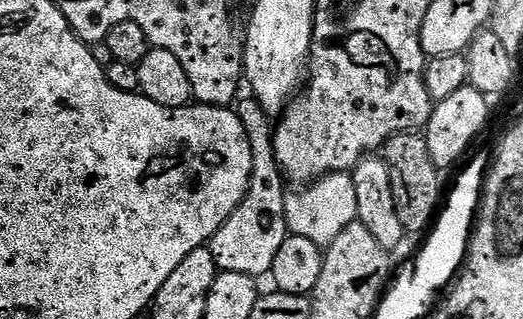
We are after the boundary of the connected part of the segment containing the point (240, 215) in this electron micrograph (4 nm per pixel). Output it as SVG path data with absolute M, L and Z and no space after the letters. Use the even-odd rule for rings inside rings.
M252 160L251 185L230 217L217 229L210 241L215 266L220 272L260 277L267 275L275 264L277 253L289 234L283 195L283 173L277 162Z

